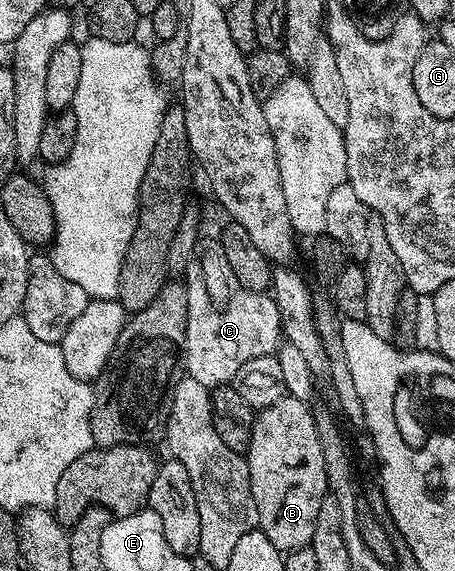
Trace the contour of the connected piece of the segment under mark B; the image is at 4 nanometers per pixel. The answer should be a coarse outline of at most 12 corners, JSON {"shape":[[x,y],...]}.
{"shape":[[308,402],[258,410],[245,454],[258,528],[310,546],[329,496]]}

